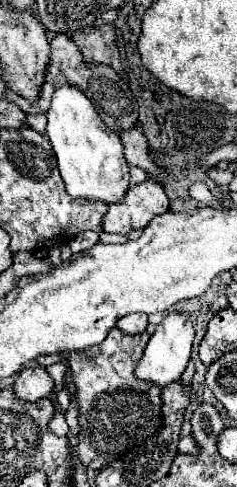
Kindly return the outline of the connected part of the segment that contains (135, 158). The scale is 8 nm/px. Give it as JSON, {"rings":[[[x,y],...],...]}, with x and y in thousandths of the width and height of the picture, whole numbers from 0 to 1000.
{"rings":[[[570,261],[561,269],[536,269],[519,281],[519,302],[527,302],[527,326],[544,339],[595,343],[603,351],[620,351],[646,363],[696,368],[696,355],[671,351],[646,331],[620,318],[620,281],[603,277],[603,269],[586,261]]]}

